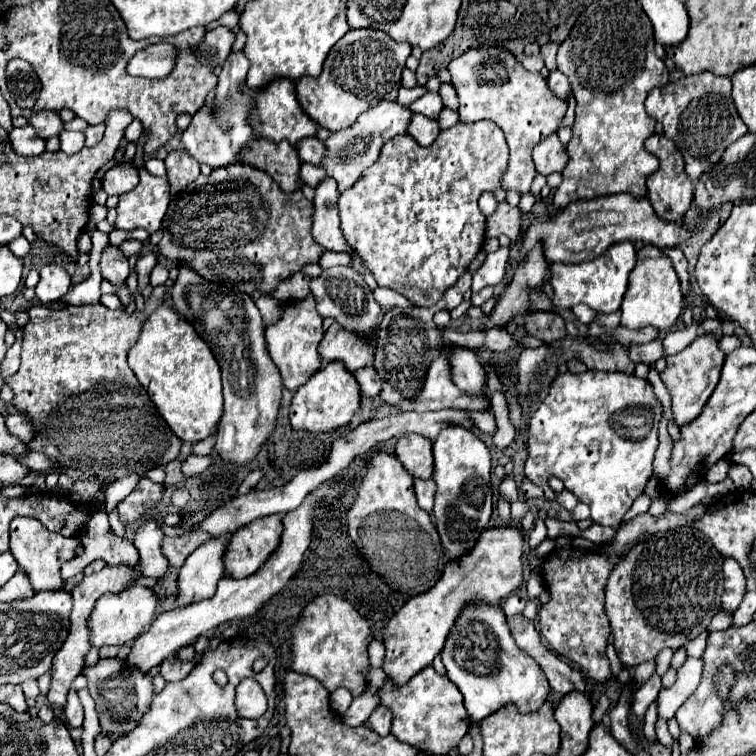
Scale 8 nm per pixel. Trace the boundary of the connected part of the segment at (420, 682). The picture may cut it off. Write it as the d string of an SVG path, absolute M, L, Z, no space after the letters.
M432 665L418 671L408 683L400 687L386 679L378 691L378 697L380 705L392 713L390 733L394 733L396 739L414 745L418 751L424 751L428 755L448 755L468 733L470 717L464 709L462 693L446 675L440 675Z

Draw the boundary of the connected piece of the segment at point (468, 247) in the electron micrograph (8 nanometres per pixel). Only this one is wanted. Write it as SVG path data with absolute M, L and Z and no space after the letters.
M478 121L478 123L458 123L450 129L444 129L444 135L440 135L430 147L422 147L416 139L412 139L410 135L398 135L394 139L390 139L382 151L378 161L362 173L362 177L358 179L358 183L350 189L346 189L344 193L340 193L338 199L338 209L340 209L340 221L342 221L342 231L344 237L348 241L348 245L352 249L356 249L360 253L360 257L366 261L368 269L374 273L374 279L380 287L388 287L394 289L398 293L402 293L404 297L408 297L414 305L418 307L432 307L446 289L450 289L468 269L468 265L472 263L472 259L480 253L482 245L484 245L484 233L486 233L486 217L482 213L482 209L478 207L478 199L484 191L494 191L494 189L502 189L502 173L506 173L508 167L508 145L506 139L502 135L502 131L496 127L496 123L490 121Z

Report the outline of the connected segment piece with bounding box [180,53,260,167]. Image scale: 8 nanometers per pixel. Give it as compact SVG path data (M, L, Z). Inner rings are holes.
M230 53L222 65L222 73L218 77L216 97L212 105L202 105L198 113L192 117L188 129L182 131L180 143L198 163L206 163L210 167L226 167L230 163L240 163L242 149L246 147L246 143L260 139L260 135L250 125L254 99L242 89L246 81L246 73L248 73L248 59L244 57L244 53Z

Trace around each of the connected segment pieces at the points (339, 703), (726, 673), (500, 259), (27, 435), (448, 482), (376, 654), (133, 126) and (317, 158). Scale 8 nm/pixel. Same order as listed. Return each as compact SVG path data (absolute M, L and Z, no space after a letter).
M340 687L340 689L336 689L336 691L330 693L330 705L332 705L332 709L336 713L342 715L350 707L350 703L352 703L352 695L344 687Z
M722 667L722 671L716 675L716 685L718 685L718 693L720 695L728 695L728 689L734 681L734 675L732 675L732 669L730 667Z
M500 247L498 251L490 253L486 257L486 261L482 263L482 267L474 273L472 293L478 293L480 289L484 289L488 285L498 285L504 277L508 259L510 259L510 247Z
M6 415L6 427L10 431L10 435L18 435L18 439L22 439L24 443L32 441L34 437L34 427L30 423L28 417L24 415Z
M448 425L440 431L438 439L434 441L434 475L436 481L436 499L434 499L434 519L438 525L438 533L442 539L444 549L450 553L450 557L460 557L464 551L468 551L480 533L486 529L486 523L492 515L492 485L490 485L490 471L492 471L492 459L488 453L488 447L484 441L480 441L470 429Z
M380 639L372 641L370 647L368 647L368 655L370 655L370 665L372 667L382 667L384 663L384 657L386 657L386 647Z
M134 119L127 127L124 137L127 139L127 143L134 143L137 145L142 132L142 123L140 120Z
M310 137L310 139L302 139L298 145L298 155L304 163L312 163L316 167L322 165L322 155L326 155L326 145L318 139L318 137Z

